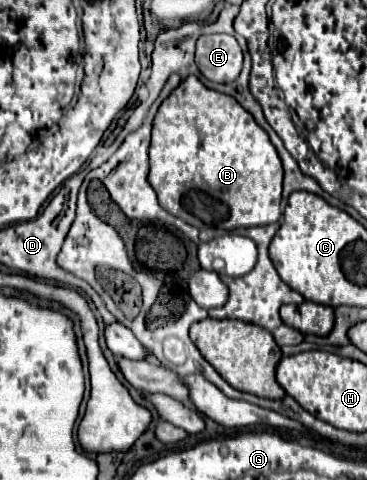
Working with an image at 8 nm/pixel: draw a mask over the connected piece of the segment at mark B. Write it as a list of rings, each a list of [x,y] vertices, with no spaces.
[[[194,75],[186,77],[170,93],[154,117],[148,181],[168,213],[198,229],[218,227],[232,231],[238,227],[270,225],[282,217],[282,163],[268,135],[234,97],[204,87]]]

